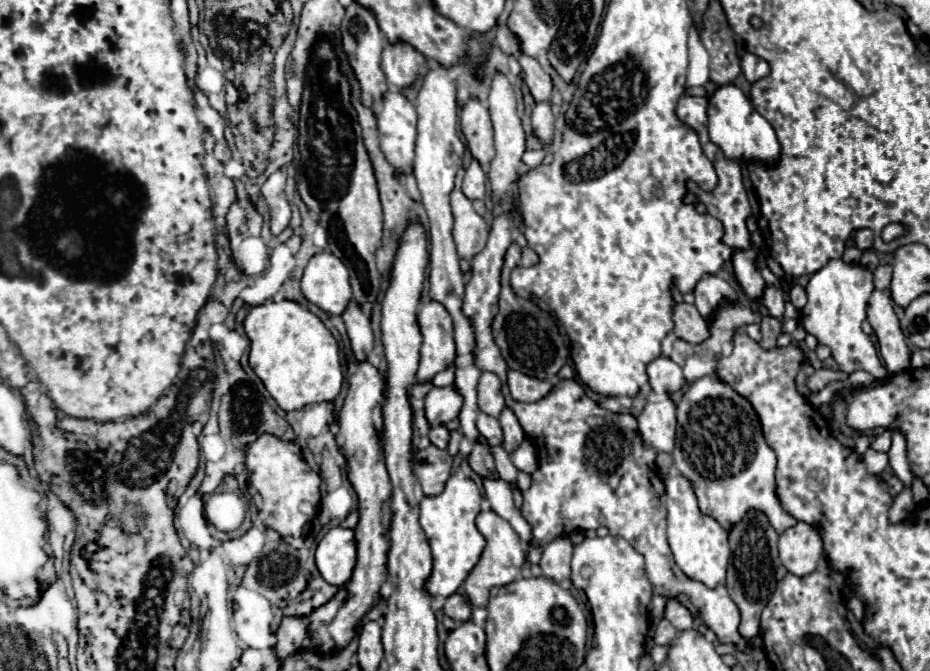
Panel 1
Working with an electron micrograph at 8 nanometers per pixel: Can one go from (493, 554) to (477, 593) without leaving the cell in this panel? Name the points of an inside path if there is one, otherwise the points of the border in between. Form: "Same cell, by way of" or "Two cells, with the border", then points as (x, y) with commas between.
Same cell, by way of (472, 589)

